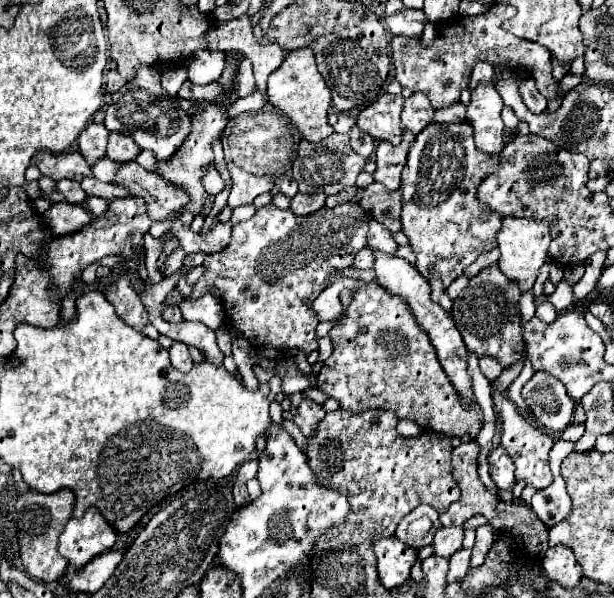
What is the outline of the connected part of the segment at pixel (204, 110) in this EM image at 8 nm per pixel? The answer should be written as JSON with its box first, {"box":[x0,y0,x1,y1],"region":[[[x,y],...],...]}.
{"box":[158,104,228,214],"region":[[[196,104],[194,110],[192,110],[192,132],[190,136],[184,140],[182,148],[174,154],[174,158],[170,162],[158,162],[158,174],[164,176],[168,182],[172,184],[178,184],[182,188],[186,188],[186,192],[190,194],[190,204],[184,208],[184,212],[194,212],[194,214],[200,214],[208,194],[204,192],[202,188],[202,176],[206,172],[206,166],[214,160],[214,152],[212,152],[212,142],[216,136],[222,134],[224,126],[228,124],[228,118],[226,118],[226,108],[220,108],[216,104]]]}

